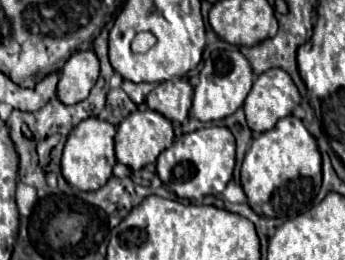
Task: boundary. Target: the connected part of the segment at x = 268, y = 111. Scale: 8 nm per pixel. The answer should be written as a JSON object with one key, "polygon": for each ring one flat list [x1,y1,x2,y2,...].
{"polygon":[[268,69,256,77,246,101,244,113,248,127,254,133,264,133,276,125,278,119,290,115,300,105,300,93,282,69]]}

